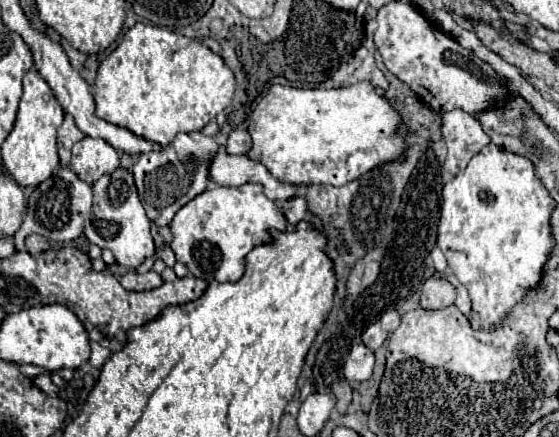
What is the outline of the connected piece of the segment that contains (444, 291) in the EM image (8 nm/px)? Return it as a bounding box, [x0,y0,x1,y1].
[420,278,456,310]

